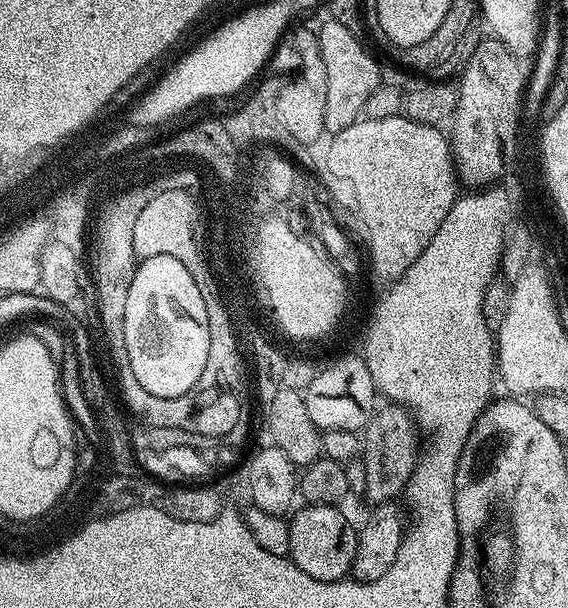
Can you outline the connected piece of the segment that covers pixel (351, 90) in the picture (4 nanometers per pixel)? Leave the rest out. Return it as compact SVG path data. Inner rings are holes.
M330 18L316 32L317 44L321 47L323 69L327 69L327 113L323 113L325 128L343 130L347 125L362 118L367 97L383 82L377 59L357 40L358 32Z

